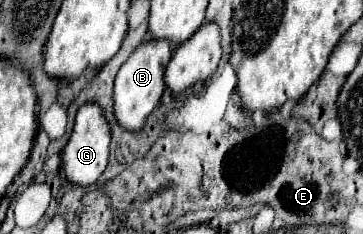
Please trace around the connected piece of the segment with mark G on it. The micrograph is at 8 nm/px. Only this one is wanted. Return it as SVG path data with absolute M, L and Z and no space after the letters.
M85 103L77 111L73 133L69 137L69 143L63 149L63 155L61 155L61 167L65 169L67 179L77 185L95 183L107 167L109 143L111 143L111 131L109 131L109 123L105 123L105 115L101 115L101 107L97 107L95 103Z

